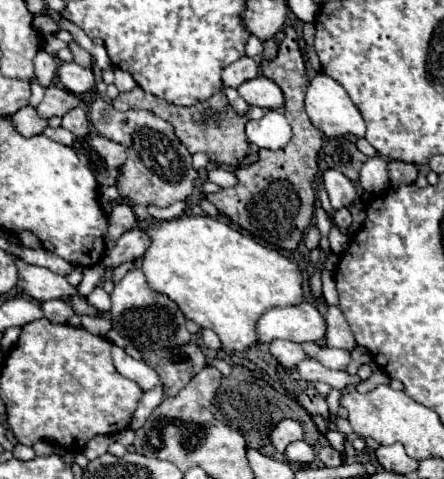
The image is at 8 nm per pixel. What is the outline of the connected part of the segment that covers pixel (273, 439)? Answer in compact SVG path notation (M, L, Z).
M280 420L276 424L276 428L270 432L270 444L280 452L284 454L286 452L286 446L294 440L300 440L302 438L302 426L296 422L296 420Z

